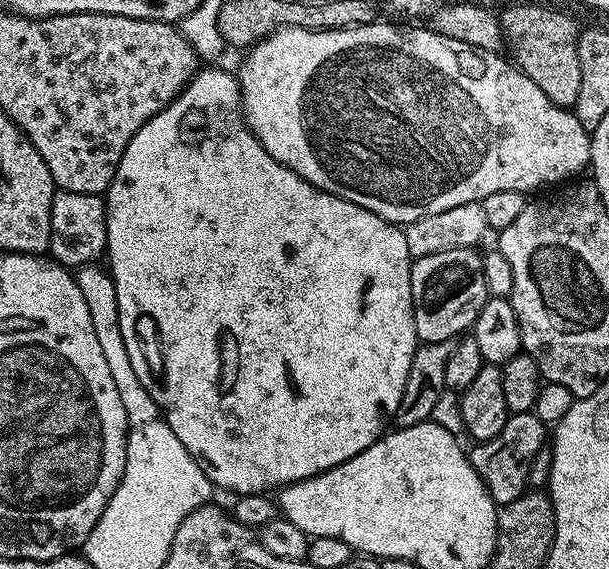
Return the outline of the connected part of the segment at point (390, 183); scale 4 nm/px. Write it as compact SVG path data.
M376 20L365 24L364 26L354 26L353 28L337 28L336 30L310 30L309 28L293 28L286 26L280 30L274 30L266 37L259 39L246 51L247 59L243 62L243 67L237 70L239 79L239 91L243 97L243 117L247 119L247 126L257 136L257 140L265 148L265 152L269 152L269 156L273 156L273 160L277 160L281 164L285 164L285 168L289 168L293 172L297 172L297 176L301 176L309 184L313 184L318 190L329 192L333 196L341 196L345 200L349 200L353 204L357 204L361 208L365 208L369 212L373 212L377 216L381 216L386 222L396 224L406 224L416 222L421 216L433 216L433 212L445 212L445 208L457 208L457 204L469 204L470 202L482 202L485 196L493 196L493 192L509 192L510 190L521 190L530 192L538 186L551 186L563 184L568 181L570 174L579 174L582 170L588 169L591 161L591 135L581 124L581 120L577 120L574 109L558 106L553 104L553 100L549 100L549 96L545 96L545 92L541 92L541 88L537 88L537 84L533 84L533 80L529 80L529 76L525 76L522 70L515 65L514 61L508 60L502 53L493 50L482 50L481 48L473 48L469 44L461 44L461 40L449 40L449 36L441 36L436 34L430 28L422 30L419 24L407 24L411 26L394 26L391 22L382 22Z

